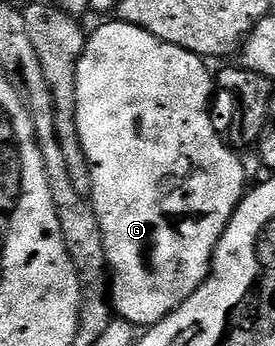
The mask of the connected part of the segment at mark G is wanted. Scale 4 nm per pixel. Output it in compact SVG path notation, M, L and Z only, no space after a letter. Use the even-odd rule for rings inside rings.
M112 20L106 26L98 28L94 34L88 35L85 43L85 51L77 65L77 127L79 128L79 140L83 144L83 152L89 161L91 168L91 184L93 193L91 205L97 213L97 219L101 225L101 235L105 245L105 261L111 271L111 306L116 317L127 321L134 328L148 328L154 326L159 320L163 320L183 300L187 300L205 282L209 275L209 268L213 264L213 253L235 212L235 208L241 203L247 193L245 186L245 166L236 149L226 139L217 135L213 127L213 118L209 115L209 97L215 90L215 78L207 67L206 59L200 54L193 54L189 50L179 48L170 42L164 42L151 32L147 32L138 26L132 26L120 20Z

